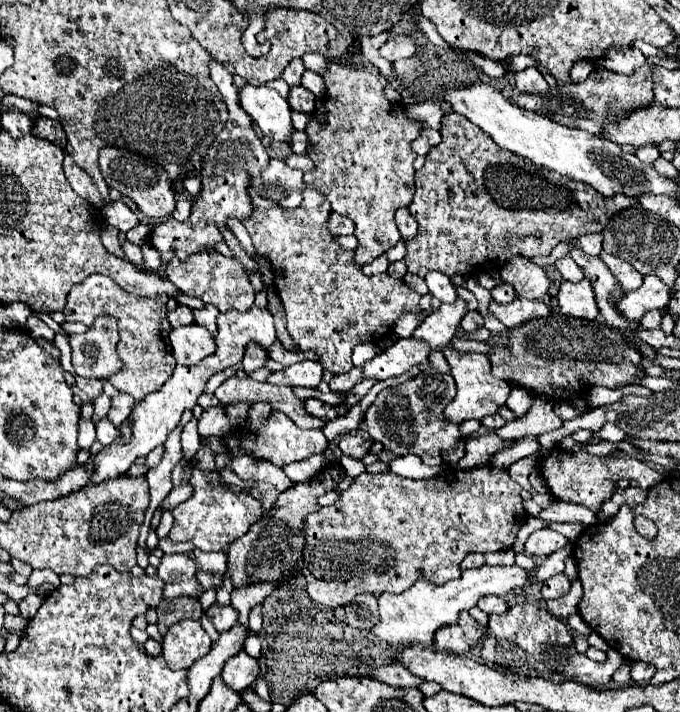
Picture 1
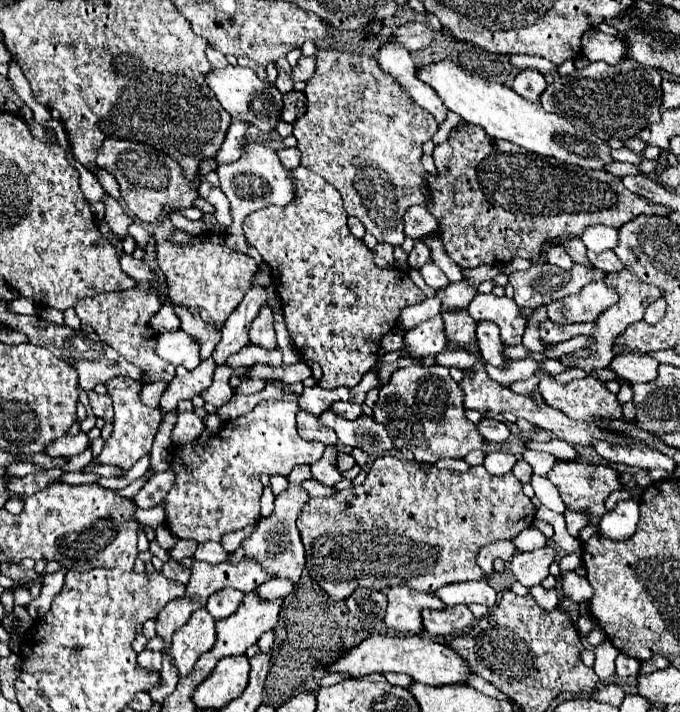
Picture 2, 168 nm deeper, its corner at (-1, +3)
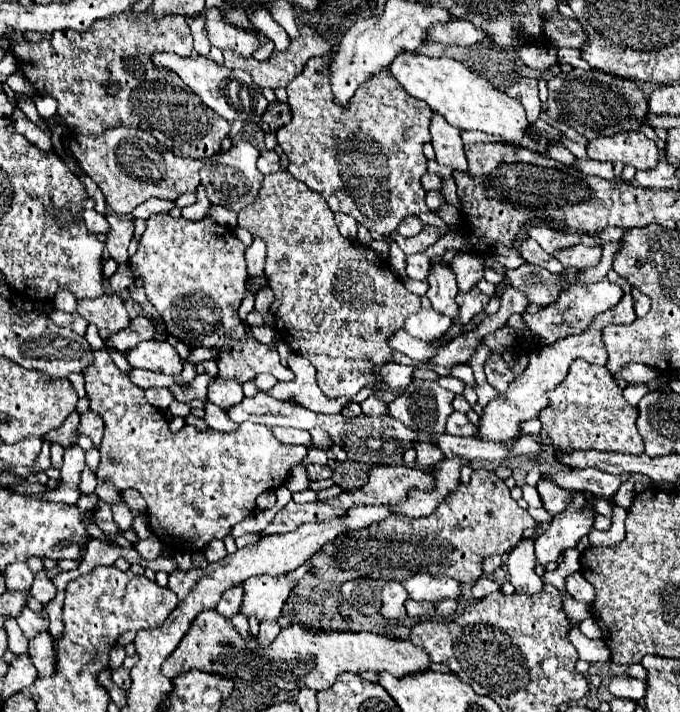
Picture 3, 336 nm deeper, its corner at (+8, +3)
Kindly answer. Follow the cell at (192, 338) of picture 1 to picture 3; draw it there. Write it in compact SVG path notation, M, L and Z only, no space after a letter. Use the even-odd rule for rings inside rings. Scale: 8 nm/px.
M166 339L142 341L138 347L126 353L126 359L132 367L160 371L172 377L182 373L182 359Z

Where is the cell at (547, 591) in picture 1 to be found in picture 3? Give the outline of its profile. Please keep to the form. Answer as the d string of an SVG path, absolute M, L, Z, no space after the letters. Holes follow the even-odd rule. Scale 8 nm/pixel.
M572 573L566 577L566 589L576 601L592 603L594 599L594 587L580 573Z

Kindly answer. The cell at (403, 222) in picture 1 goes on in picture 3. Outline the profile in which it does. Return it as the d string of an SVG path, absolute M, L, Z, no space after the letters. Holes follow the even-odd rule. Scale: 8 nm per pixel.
M410 215L410 217L404 217L404 219L402 219L402 223L398 225L396 231L398 231L402 237L414 237L414 235L418 235L422 229L424 229L424 223L420 221L420 217Z

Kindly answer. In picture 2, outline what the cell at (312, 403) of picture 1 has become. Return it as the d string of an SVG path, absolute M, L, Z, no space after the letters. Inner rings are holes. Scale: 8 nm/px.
M335 403L331 407L331 411L335 411L337 415L341 415L343 419L357 419L361 415L361 407L353 405L353 403Z

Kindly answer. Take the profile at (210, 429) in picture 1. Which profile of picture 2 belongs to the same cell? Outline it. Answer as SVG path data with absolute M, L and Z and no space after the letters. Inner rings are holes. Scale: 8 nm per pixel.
M245 379L237 389L235 389L235 393L237 395L251 395L251 393L259 393L259 391L263 391L265 389L265 379Z

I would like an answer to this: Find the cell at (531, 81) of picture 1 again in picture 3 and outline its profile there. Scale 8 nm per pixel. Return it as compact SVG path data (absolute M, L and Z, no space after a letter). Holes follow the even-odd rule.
M524 77L520 79L518 83L510 85L506 89L506 93L514 99L518 99L524 109L526 109L526 115L530 121L536 121L536 117L542 113L542 101L538 99L538 87L536 87L536 79L530 79L530 77Z

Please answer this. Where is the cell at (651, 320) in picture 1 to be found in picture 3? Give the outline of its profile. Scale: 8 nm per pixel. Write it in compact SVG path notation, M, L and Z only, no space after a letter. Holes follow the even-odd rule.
M632 289L634 293L634 311L636 311L636 315L638 317L644 317L648 311L650 311L650 297L646 297L646 295L642 295L638 289Z

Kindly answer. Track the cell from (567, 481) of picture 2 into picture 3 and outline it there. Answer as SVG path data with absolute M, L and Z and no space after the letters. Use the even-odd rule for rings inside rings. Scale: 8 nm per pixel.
M546 477L540 479L538 491L540 491L540 497L544 501L544 507L550 513L558 513L558 511L566 509L566 505L570 505L570 493L574 493L574 491L568 491L568 489L560 487L556 481L546 479Z

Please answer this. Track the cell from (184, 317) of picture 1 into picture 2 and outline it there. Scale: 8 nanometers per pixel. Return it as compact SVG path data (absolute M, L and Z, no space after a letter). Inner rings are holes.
M163 305L149 321L149 329L157 335L157 333L167 333L167 331L175 331L179 329L179 317L175 315L171 305Z

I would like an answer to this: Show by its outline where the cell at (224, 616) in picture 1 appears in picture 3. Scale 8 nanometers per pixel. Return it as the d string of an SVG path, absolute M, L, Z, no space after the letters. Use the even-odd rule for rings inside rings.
M234 587L234 589L228 589L228 591L222 595L222 599L220 599L218 605L216 605L216 611L218 611L222 617L230 619L232 615L236 615L236 613L240 611L240 605L242 605L242 587Z

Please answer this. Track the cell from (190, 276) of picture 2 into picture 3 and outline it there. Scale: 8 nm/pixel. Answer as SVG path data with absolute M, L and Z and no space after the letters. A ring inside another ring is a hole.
M156 213L146 219L146 231L142 235L136 255L130 259L130 267L134 273L142 277L146 297L164 319L170 335L194 347L220 349L218 355L220 379L236 379L238 383L244 383L260 373L270 373L278 381L292 381L294 373L290 371L290 367L284 367L280 363L278 353L262 343L256 343L254 339L248 339L248 327L238 319L238 305L244 299L248 277L244 249L246 247L230 233L230 229L218 225L210 217L204 217L202 221L186 221L182 217L172 219L168 213Z

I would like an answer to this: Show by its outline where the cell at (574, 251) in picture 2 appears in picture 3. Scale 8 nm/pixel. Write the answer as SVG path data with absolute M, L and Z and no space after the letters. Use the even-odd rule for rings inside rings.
M534 225L528 229L528 235L532 239L536 239L540 243L540 247L554 255L558 249L566 249L566 247L574 247L580 243L580 235L578 233L562 233L562 231L556 231L548 225Z

